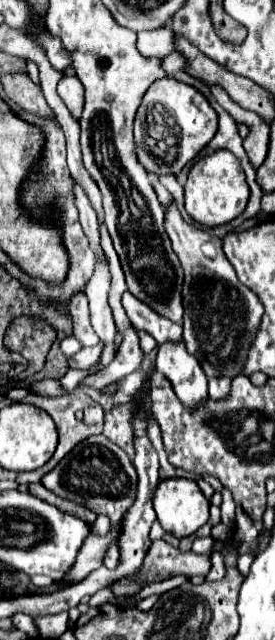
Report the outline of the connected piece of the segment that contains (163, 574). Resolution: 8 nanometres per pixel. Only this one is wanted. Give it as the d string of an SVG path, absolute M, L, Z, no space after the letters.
M155 541L143 561L143 567L137 571L135 583L149 585L163 581L169 575L207 575L211 569L209 555L197 555L193 551L181 553L167 541Z

